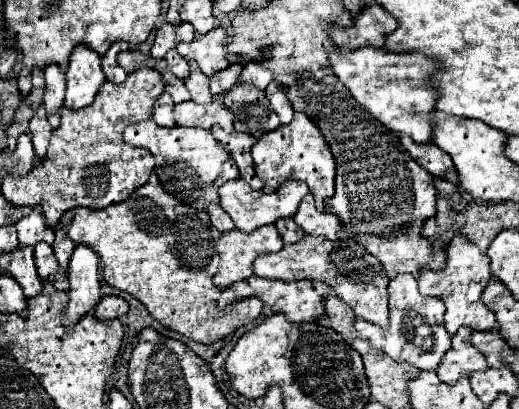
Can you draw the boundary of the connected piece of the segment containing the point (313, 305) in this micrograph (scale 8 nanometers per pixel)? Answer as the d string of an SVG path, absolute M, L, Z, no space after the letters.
M252 276L244 282L238 282L236 286L230 286L228 290L222 290L222 296L218 300L218 308L226 308L226 306L236 304L238 300L244 300L250 296L260 298L266 306L270 306L272 312L286 314L286 318L294 324L316 322L320 316L324 316L324 298L314 290L312 282L308 282L308 280L304 280L304 282L280 282L280 280L264 280L258 276Z

